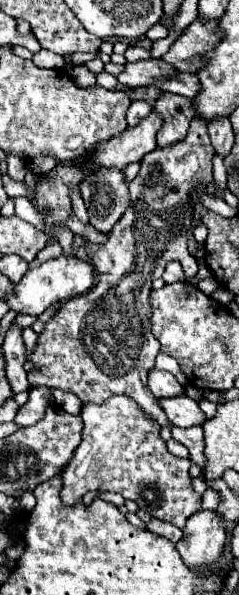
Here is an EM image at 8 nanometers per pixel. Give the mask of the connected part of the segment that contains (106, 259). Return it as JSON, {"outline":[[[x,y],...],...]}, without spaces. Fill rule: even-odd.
{"outline":[[[194,117],[184,141],[144,155],[138,177],[128,185],[132,197],[130,207],[92,259],[98,271],[98,283],[92,291],[66,301],[46,323],[30,359],[40,369],[28,373],[30,385],[72,391],[82,403],[104,403],[112,395],[130,395],[162,427],[172,427],[174,439],[188,447],[190,461],[200,469],[206,465],[202,427],[190,427],[186,431],[170,425],[156,397],[148,389],[146,377],[160,351],[160,343],[152,335],[150,323],[152,309],[148,295],[152,291],[152,279],[162,277],[166,263],[172,259],[182,263],[188,279],[198,275],[198,263],[188,253],[186,235],[194,225],[190,191],[212,181],[214,147],[206,125],[204,119]]]}

